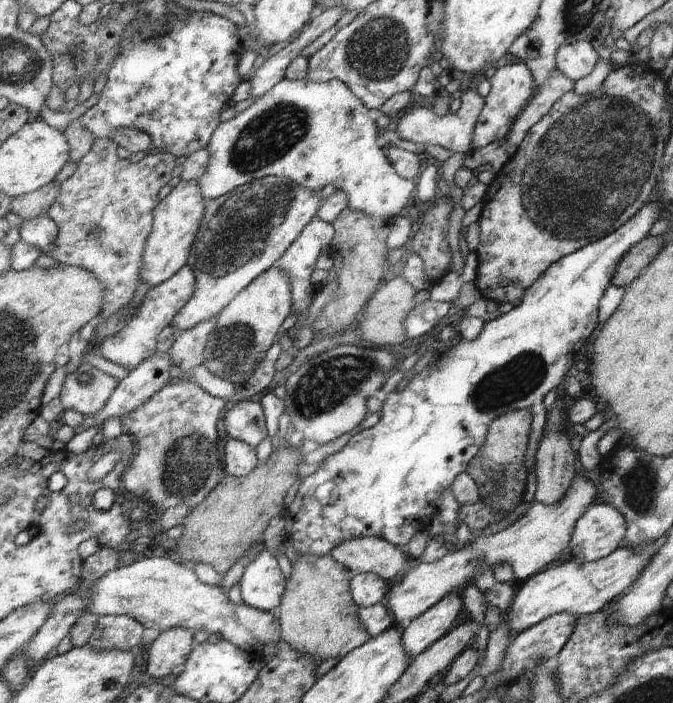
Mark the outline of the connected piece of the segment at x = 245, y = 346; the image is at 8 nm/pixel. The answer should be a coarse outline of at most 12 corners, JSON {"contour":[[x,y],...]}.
{"contour":[[273,266],[221,312],[205,354],[230,382],[255,372],[293,312]]}

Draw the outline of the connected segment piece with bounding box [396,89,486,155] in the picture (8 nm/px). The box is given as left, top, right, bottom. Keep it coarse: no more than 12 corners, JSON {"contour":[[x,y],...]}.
{"contour":[[467,89],[457,113],[425,102],[399,115],[397,134],[468,155],[486,97]]}

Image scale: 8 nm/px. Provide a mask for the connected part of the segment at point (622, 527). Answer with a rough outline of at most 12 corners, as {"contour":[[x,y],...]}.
{"contour":[[592,503],[569,550],[595,562],[625,545],[627,519]]}

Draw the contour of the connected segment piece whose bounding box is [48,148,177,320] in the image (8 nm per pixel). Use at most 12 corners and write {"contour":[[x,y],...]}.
{"contour":[[89,151],[48,215],[61,265],[131,301],[176,156]]}

